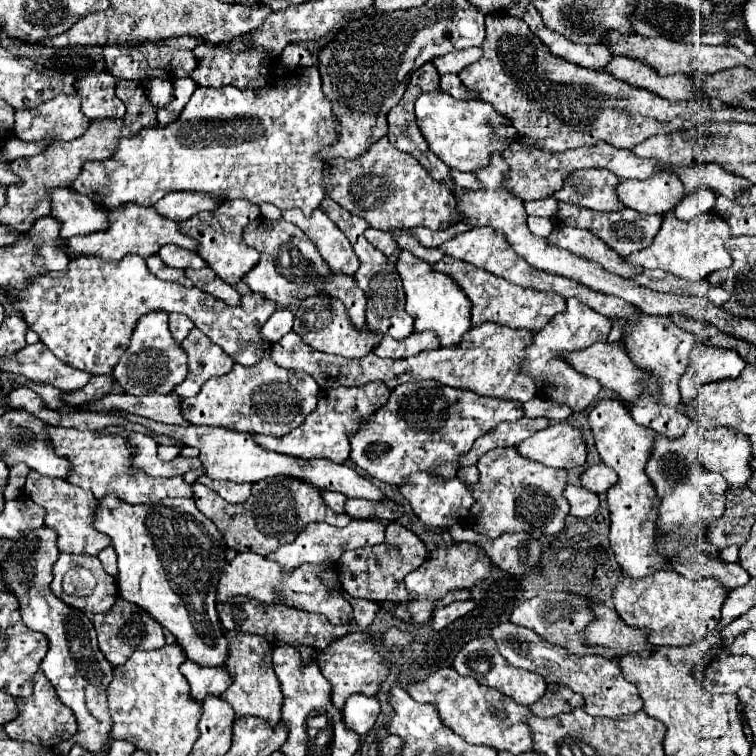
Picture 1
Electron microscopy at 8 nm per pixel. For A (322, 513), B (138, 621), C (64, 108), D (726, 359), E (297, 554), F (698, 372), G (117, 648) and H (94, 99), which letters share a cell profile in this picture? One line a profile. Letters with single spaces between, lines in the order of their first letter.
A
B G
C
D F
E
H

